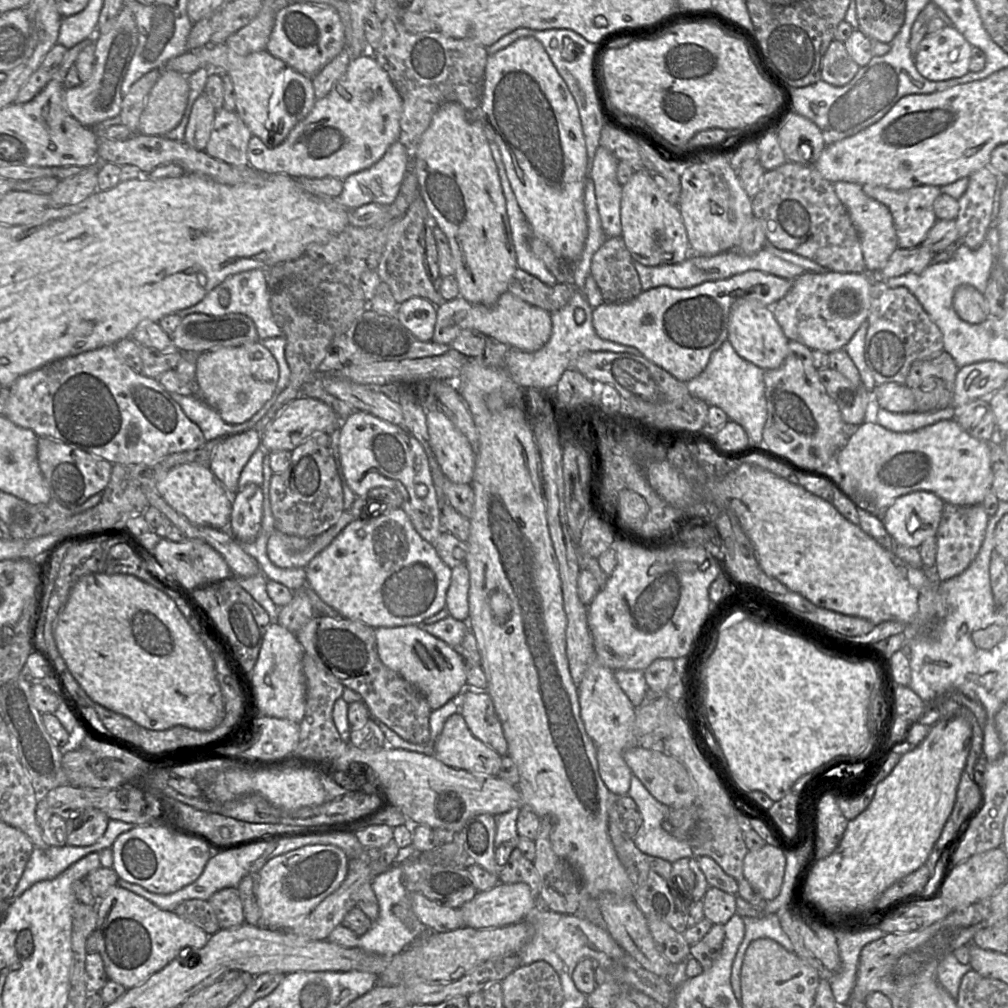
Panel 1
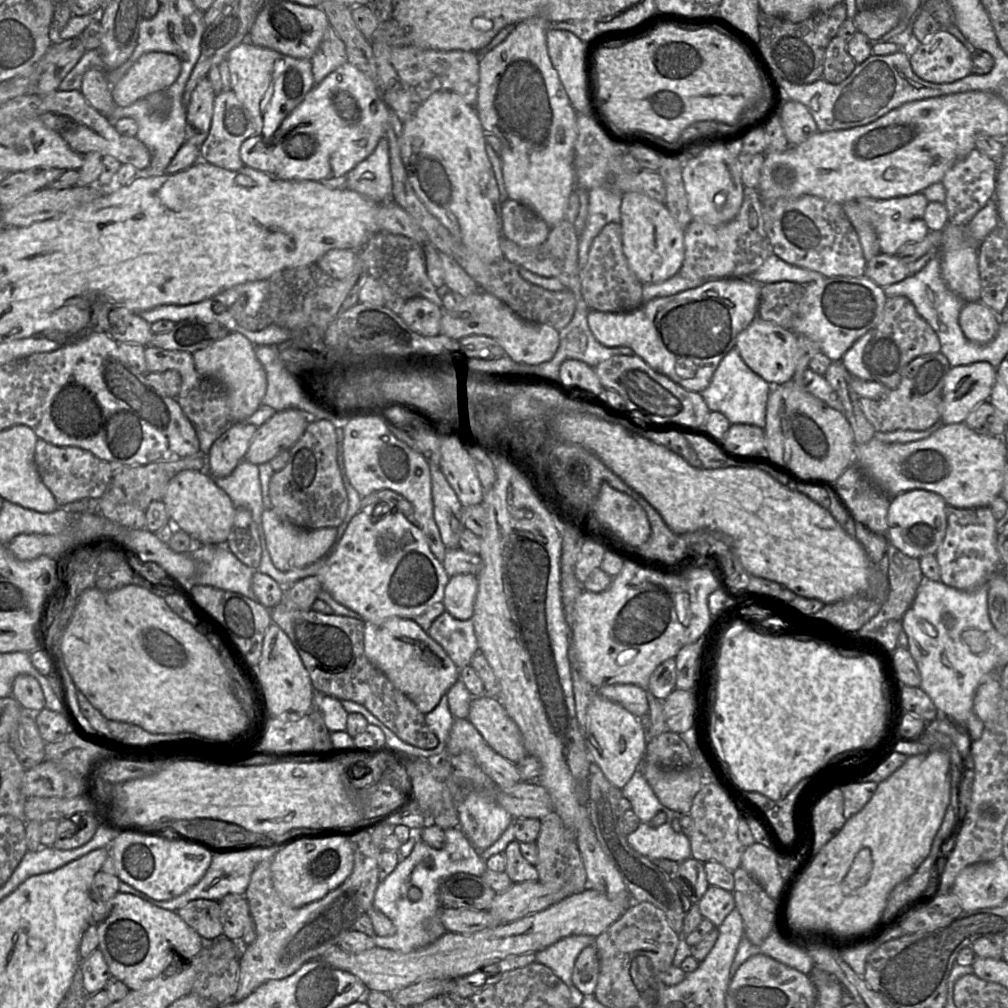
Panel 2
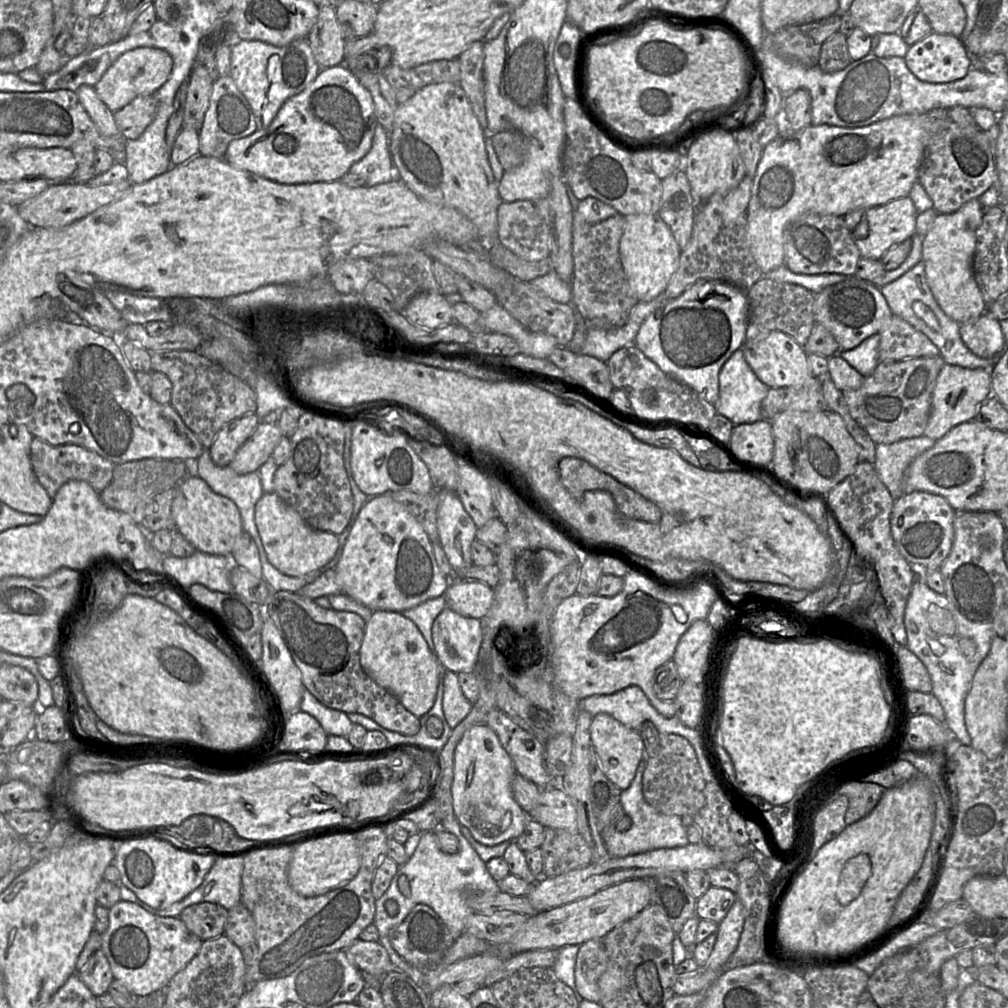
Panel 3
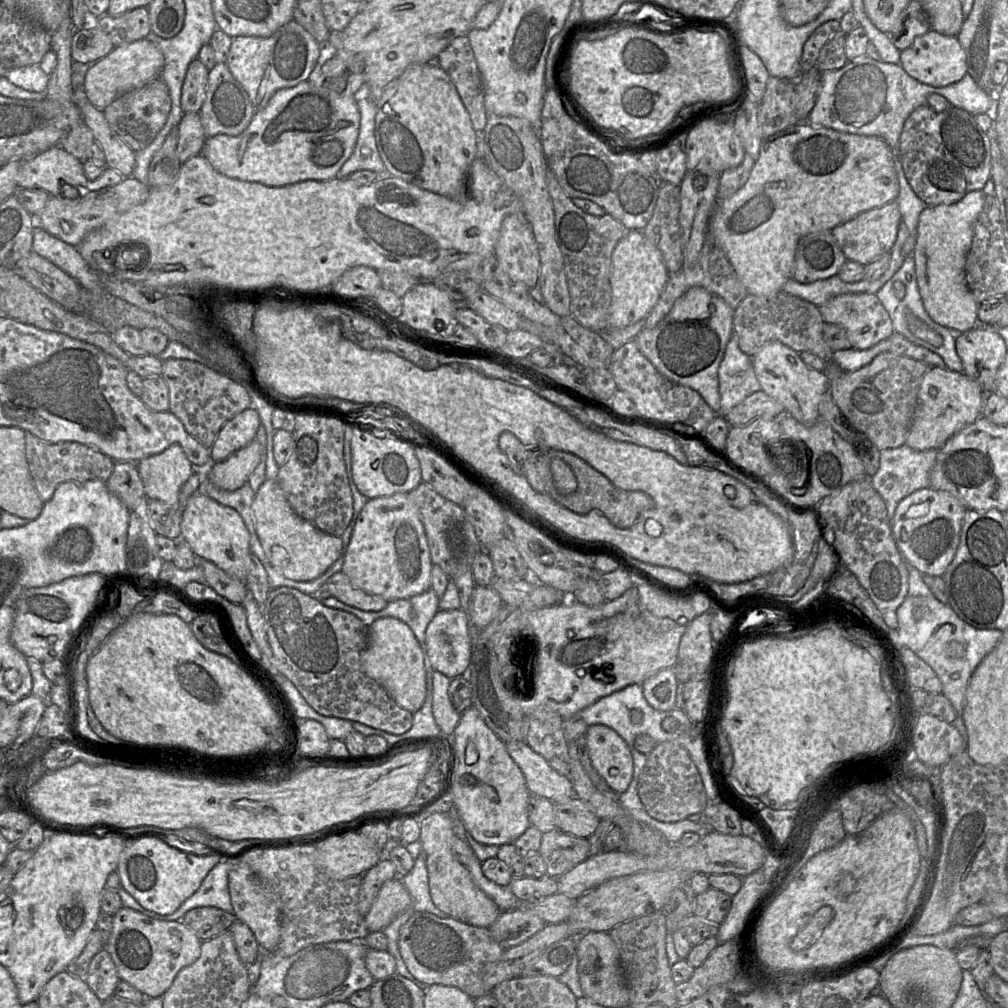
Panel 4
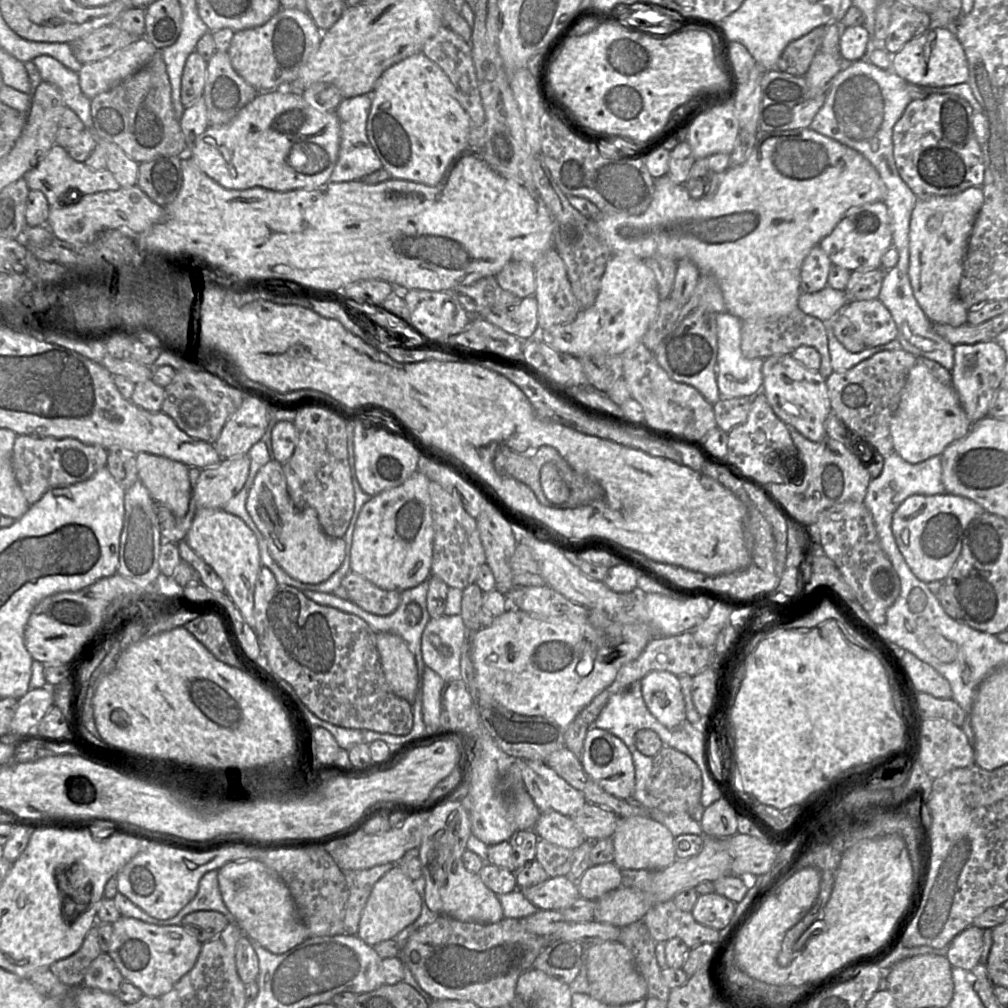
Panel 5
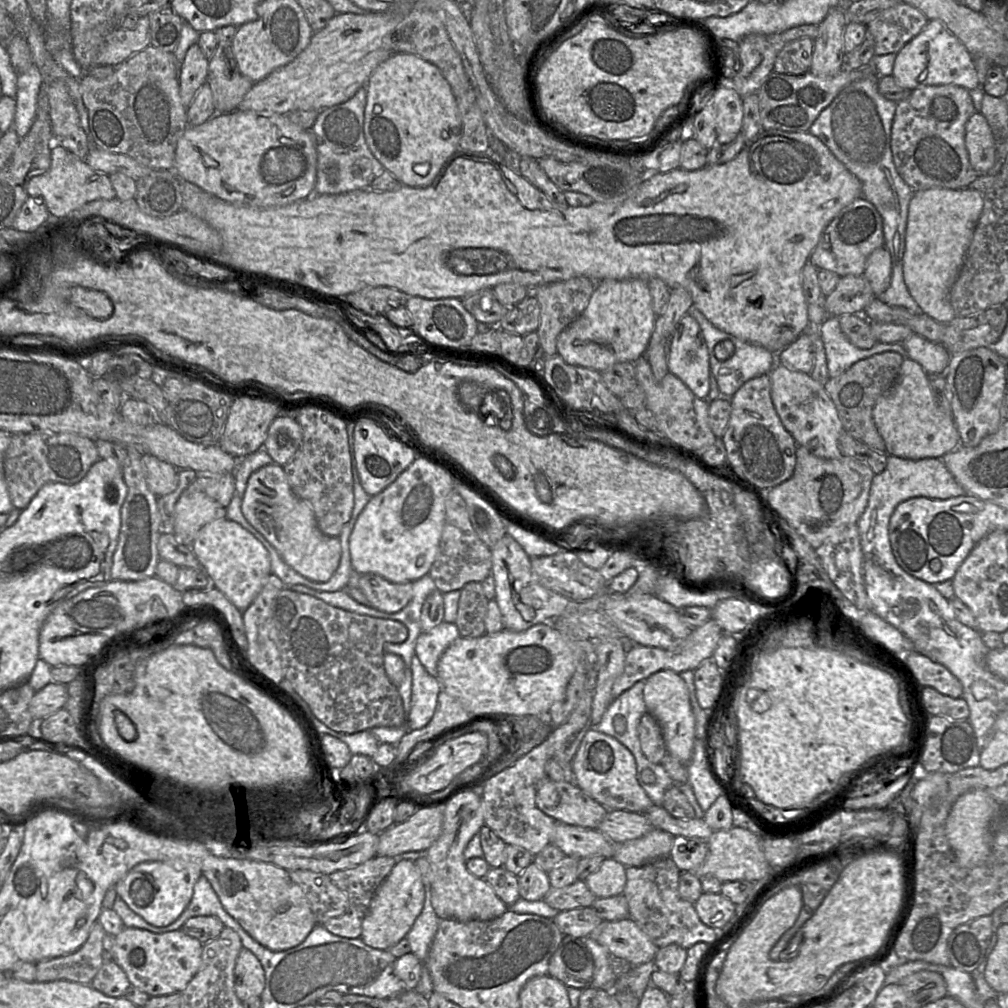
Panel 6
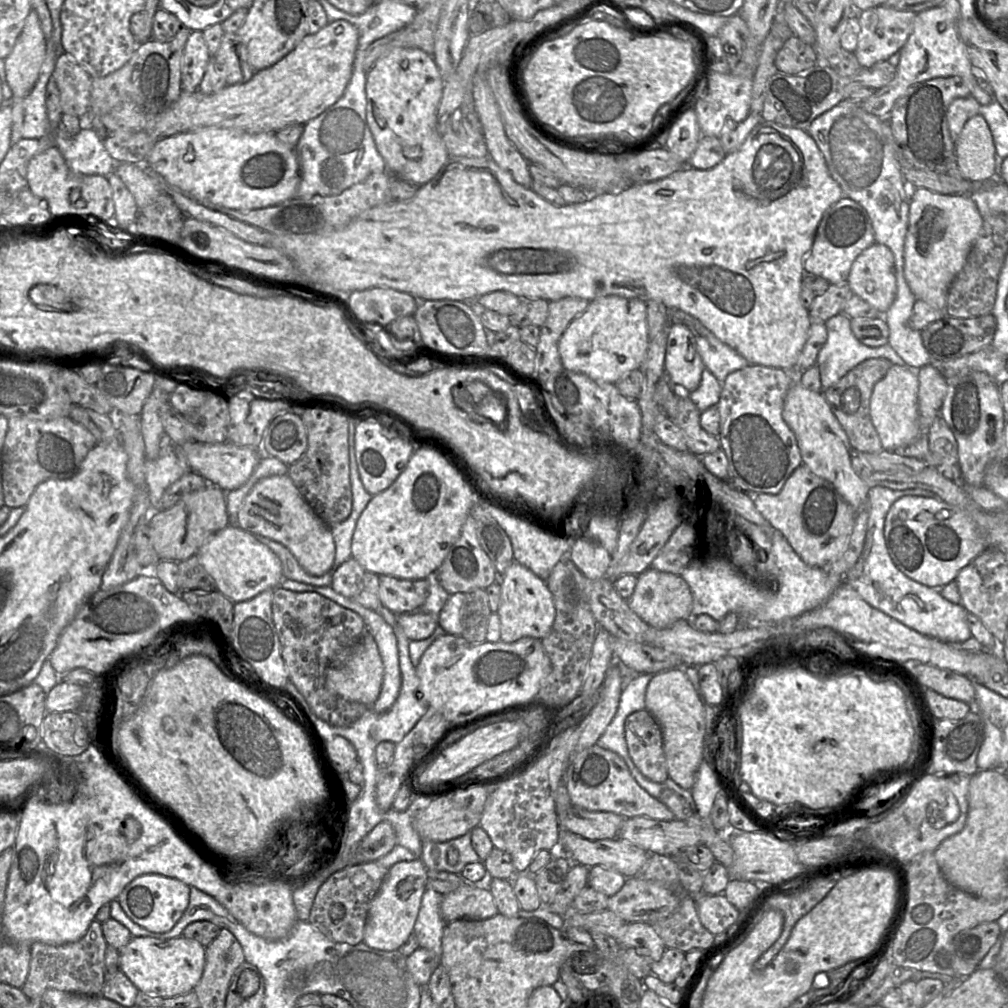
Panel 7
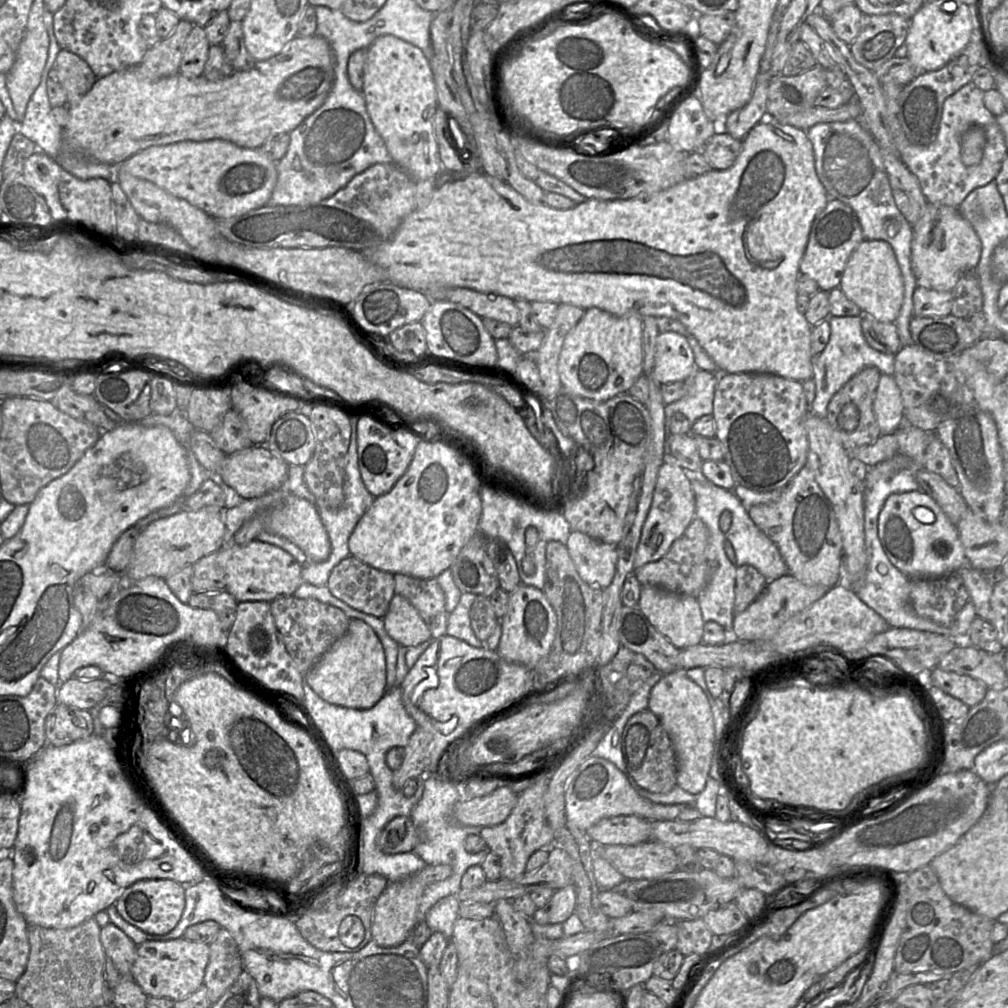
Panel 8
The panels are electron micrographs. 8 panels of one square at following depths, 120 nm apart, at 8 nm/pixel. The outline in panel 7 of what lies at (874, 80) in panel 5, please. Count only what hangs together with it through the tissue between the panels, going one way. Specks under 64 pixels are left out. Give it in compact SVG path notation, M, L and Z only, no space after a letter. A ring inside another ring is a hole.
M849 99L842 100L829 111L815 118L806 131L815 140L829 173L840 186L843 196L856 201L866 210L872 223L875 242L884 244L892 251L895 265L900 267L898 271L904 274L904 244L909 221L910 188L896 158L895 142L890 144L884 134L884 119L867 113L859 103Z

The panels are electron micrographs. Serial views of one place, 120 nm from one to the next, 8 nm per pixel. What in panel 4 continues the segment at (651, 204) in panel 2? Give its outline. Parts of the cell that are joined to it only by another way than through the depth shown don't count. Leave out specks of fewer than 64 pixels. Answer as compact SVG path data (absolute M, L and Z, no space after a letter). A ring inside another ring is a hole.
M639 230L626 231L611 257L609 328L624 328L644 319L658 302L669 279L659 250Z

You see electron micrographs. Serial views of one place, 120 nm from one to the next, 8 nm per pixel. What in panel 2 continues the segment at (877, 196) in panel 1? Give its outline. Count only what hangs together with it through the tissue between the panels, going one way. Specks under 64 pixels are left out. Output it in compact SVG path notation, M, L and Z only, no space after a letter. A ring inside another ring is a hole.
M922 192L887 200L860 198L857 201L878 215L876 234L880 254L896 255L903 246L922 240L930 231L924 220L925 210L929 202Z

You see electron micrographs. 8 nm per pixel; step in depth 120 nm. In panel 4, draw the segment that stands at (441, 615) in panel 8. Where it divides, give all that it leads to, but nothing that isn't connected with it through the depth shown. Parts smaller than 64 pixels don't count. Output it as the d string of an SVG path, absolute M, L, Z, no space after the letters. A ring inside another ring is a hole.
M342 571L330 577L319 593L330 593L340 602L363 611L382 611L388 603L381 597L370 595L354 587Z

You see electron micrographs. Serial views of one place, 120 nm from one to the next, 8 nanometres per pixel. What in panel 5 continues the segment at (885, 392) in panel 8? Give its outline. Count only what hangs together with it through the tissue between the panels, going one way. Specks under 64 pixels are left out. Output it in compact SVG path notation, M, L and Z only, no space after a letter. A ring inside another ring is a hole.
M917 361L909 371L898 408L890 420L893 451L912 464L941 456L947 446L967 436L972 424L952 385L938 381L924 364Z

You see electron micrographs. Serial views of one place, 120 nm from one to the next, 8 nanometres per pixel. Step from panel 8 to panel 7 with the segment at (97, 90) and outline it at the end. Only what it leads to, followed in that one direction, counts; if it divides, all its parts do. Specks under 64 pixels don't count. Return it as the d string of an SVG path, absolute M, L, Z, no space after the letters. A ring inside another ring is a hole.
M336 20L330 22L315 34L307 34L306 36L304 36L301 39L301 41L294 47L293 50L291 50L288 54L286 54L282 59L280 59L274 65L255 72L249 81L236 85L227 85L222 90L212 95L202 94L198 90L194 92L183 92L182 90L178 100L174 102L168 109L166 109L165 111L163 111L158 115L146 114L145 128L134 129L134 130L136 131L143 130L151 135L155 135L157 139L163 139L165 137L169 137L178 133L186 132L197 128L204 128L204 127L233 128L251 134L259 134L259 133L275 133L278 130L290 124L304 125L306 122L315 118L316 116L321 114L324 110L326 110L328 107L330 107L335 102L337 102L340 99L340 97L343 95L345 88L352 75L353 63L358 49L358 38L359 38L358 30L351 23L345 20Z

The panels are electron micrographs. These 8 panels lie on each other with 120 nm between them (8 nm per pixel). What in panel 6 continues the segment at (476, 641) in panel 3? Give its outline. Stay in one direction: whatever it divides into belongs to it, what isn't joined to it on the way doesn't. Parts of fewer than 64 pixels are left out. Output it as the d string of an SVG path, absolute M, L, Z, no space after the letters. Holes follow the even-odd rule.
M442 621L417 638L415 654L426 671L437 678L437 664L445 650L460 636L455 623Z

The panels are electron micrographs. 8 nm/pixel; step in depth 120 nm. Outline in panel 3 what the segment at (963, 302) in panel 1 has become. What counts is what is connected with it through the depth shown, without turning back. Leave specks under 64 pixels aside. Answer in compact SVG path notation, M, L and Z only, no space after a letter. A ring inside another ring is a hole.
M988 312L974 320L960 324L959 334L967 348L983 359L998 358L1007 347L1000 321Z

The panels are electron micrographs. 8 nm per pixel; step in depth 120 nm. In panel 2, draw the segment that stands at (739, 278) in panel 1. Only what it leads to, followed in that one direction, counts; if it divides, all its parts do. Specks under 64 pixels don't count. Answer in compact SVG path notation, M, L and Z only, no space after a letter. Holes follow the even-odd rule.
M749 278L711 279L675 295L654 298L631 312L590 310L587 315L588 326L602 345L631 348L653 370L666 375L686 390L701 393L709 386L721 360L736 347L738 334L756 319L761 286Z

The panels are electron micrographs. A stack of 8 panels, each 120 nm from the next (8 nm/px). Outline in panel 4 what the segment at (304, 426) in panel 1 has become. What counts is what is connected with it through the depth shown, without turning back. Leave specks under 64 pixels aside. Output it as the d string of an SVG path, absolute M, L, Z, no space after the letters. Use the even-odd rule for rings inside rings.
M253 440L227 459L212 463L208 479L220 490L235 491L248 482L261 457L262 447Z

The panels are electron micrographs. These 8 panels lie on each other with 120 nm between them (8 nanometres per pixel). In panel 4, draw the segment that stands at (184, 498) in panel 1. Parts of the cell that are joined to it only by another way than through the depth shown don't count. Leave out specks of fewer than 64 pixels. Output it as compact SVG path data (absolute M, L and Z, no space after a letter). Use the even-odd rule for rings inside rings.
M196 492L188 499L183 511L181 538L199 559L206 559L246 584L251 552L250 534L235 509L217 503L202 492Z

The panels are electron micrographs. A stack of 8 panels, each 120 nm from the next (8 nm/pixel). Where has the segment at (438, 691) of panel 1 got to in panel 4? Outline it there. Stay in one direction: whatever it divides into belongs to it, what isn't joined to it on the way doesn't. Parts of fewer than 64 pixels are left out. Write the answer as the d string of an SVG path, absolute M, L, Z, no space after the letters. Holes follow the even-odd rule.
M383 617L369 626L368 646L362 655L362 669L403 709L414 714L422 707L426 698L424 655L413 631L401 620Z

